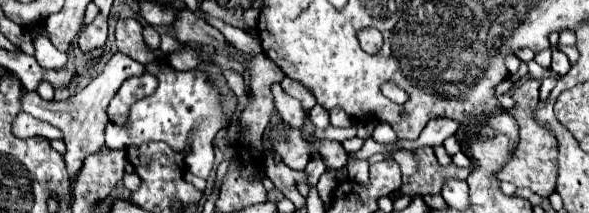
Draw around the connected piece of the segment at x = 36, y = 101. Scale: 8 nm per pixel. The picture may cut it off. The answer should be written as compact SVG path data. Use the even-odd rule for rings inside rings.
M115 52L109 62L105 64L103 72L87 86L83 88L81 92L77 92L71 100L65 100L65 102L55 102L55 100L43 100L37 92L25 92L25 104L23 104L23 110L27 114L33 114L35 118L39 120L45 120L49 124L53 124L55 128L63 130L65 134L65 144L67 144L67 152L65 152L65 162L67 162L67 170L69 170L69 176L71 180L75 178L77 170L81 168L83 160L87 154L95 154L97 150L101 150L105 146L105 124L109 122L107 118L107 106L111 102L111 98L115 96L115 92L119 90L119 86L131 78L131 76L139 76L145 72L145 66L133 58L129 58L127 54L123 52Z

